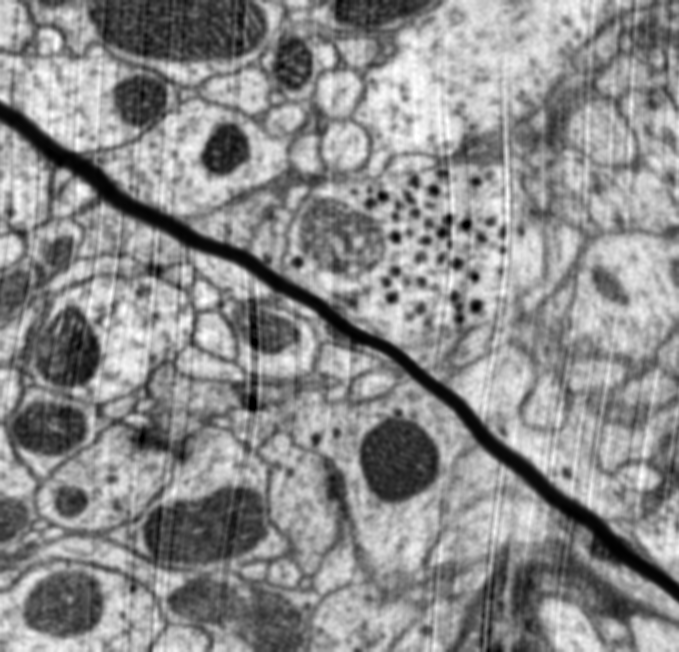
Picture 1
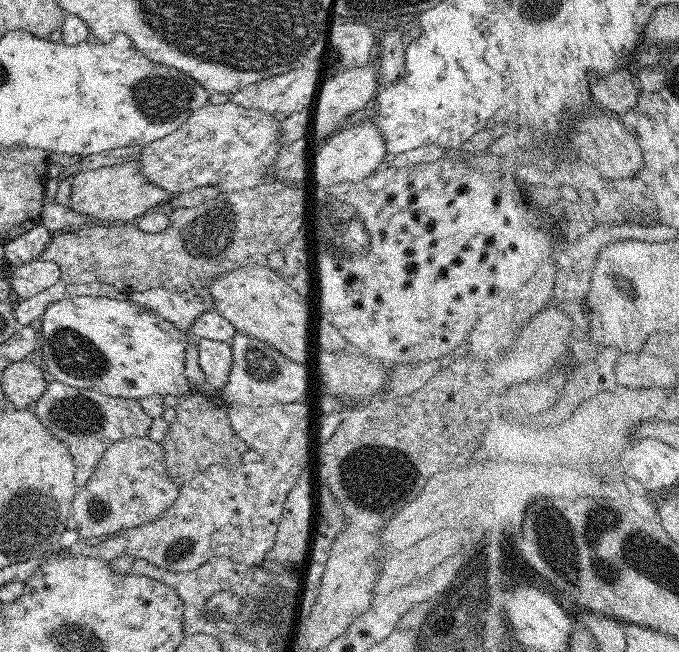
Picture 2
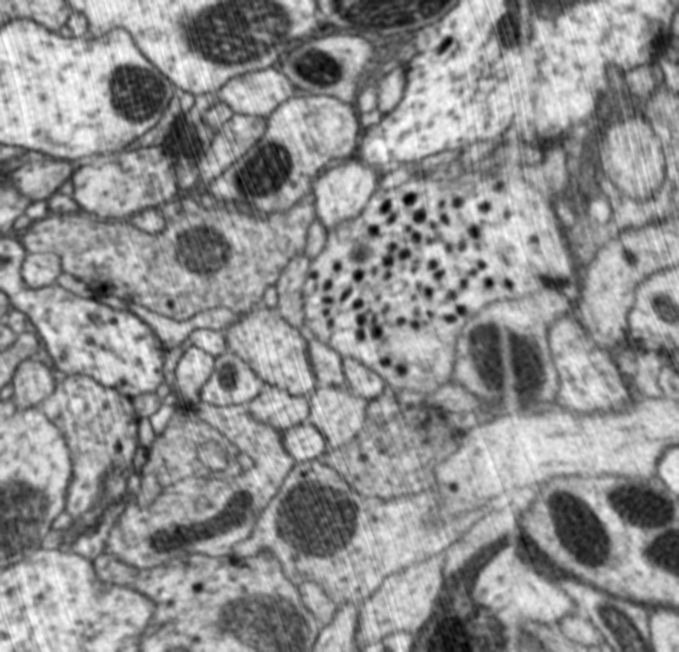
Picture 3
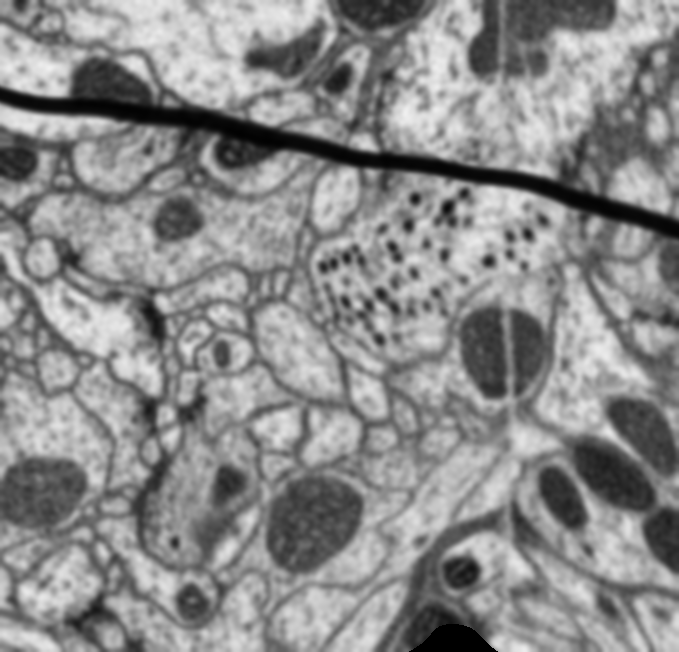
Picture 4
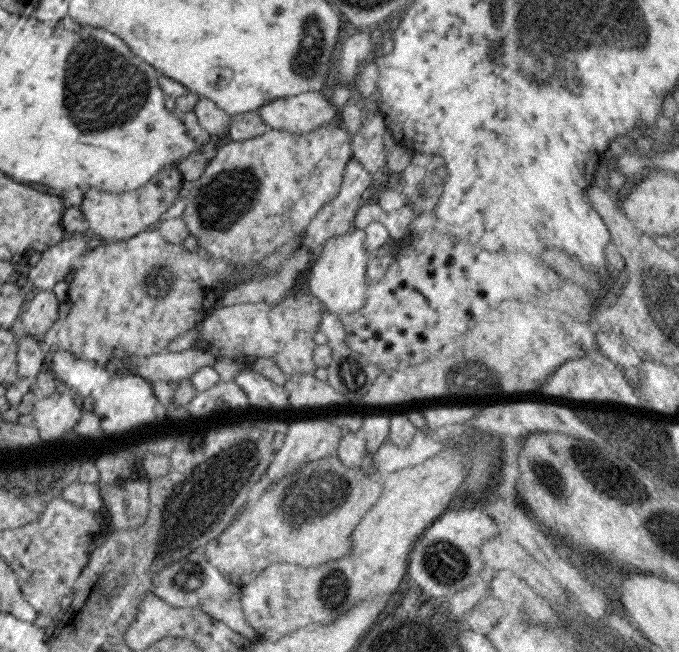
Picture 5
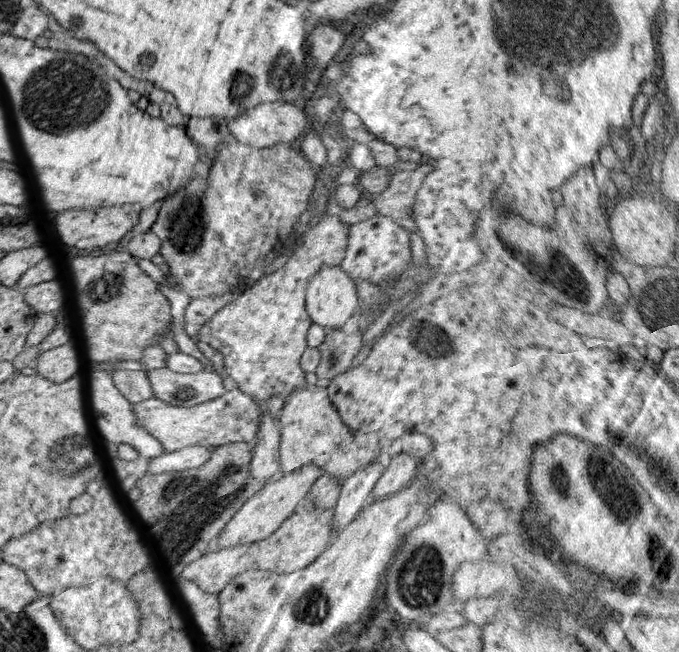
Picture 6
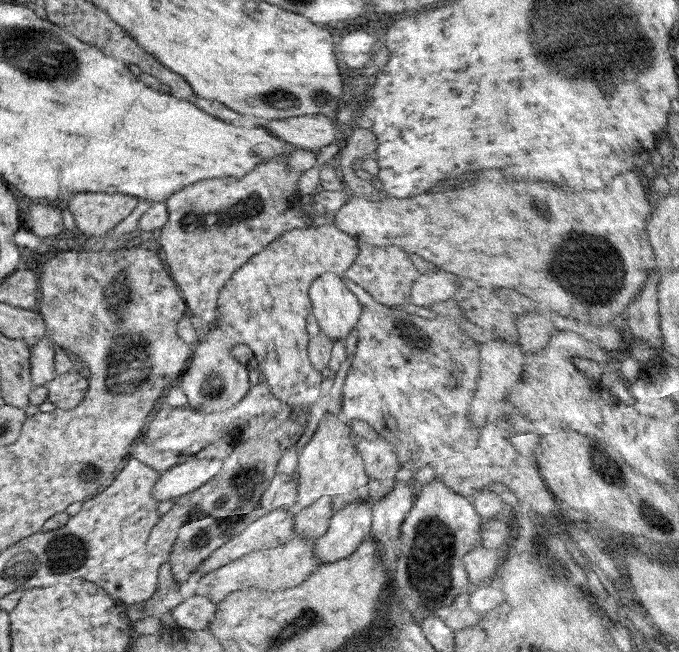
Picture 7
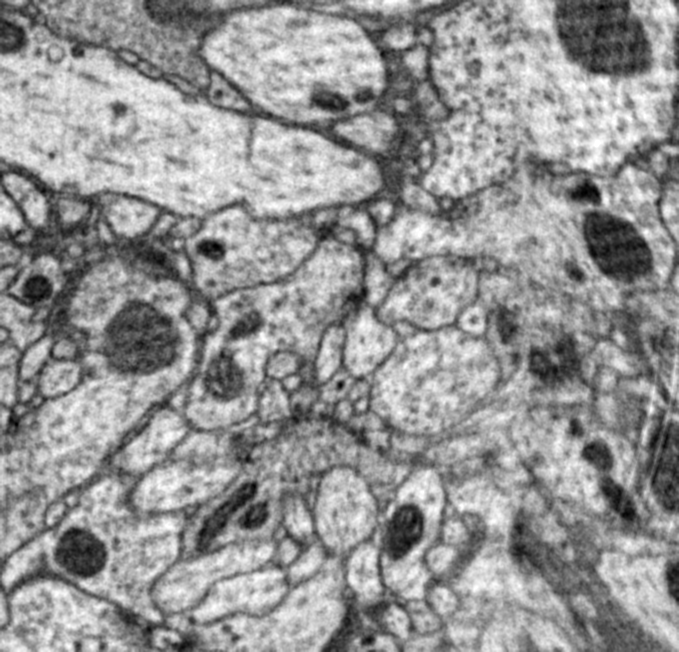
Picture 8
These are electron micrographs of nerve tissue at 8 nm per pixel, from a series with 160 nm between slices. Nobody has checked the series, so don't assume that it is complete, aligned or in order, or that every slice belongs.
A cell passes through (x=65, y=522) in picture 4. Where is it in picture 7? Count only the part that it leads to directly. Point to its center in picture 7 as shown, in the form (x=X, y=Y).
(x=116, y=312)

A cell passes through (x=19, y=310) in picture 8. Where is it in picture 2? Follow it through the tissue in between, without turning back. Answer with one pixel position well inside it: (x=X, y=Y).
(x=36, y=276)

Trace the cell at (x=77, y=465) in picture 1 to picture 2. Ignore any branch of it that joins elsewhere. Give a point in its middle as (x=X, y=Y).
(x=129, y=486)

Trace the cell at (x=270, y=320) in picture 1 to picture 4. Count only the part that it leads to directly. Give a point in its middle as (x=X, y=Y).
(x=226, y=352)

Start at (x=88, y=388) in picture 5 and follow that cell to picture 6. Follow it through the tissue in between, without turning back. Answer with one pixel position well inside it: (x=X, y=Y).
(x=108, y=411)

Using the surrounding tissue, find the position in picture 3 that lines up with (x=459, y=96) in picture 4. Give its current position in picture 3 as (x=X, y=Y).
(x=479, y=83)

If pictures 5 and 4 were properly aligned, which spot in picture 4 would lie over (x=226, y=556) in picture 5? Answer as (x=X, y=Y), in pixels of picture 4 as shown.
(x=235, y=591)

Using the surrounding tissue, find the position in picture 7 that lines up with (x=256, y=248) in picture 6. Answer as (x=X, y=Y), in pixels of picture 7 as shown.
(x=255, y=208)

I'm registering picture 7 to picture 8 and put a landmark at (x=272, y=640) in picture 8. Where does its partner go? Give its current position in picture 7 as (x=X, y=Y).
(x=265, y=631)

